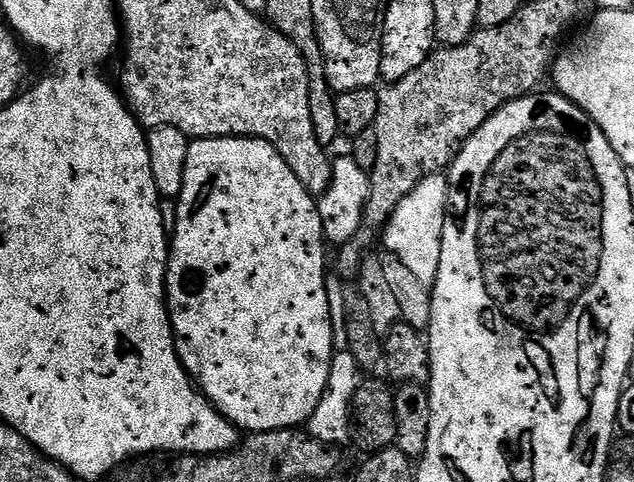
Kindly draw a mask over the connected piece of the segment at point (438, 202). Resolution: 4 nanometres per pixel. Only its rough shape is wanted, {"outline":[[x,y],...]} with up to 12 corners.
{"outline":[[444,173],[395,208],[383,246],[433,287],[449,212]]}

